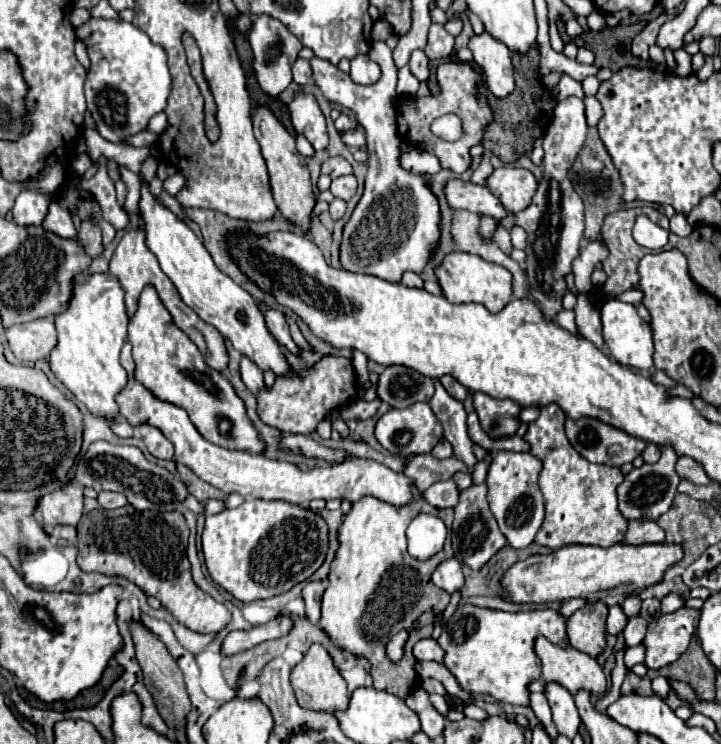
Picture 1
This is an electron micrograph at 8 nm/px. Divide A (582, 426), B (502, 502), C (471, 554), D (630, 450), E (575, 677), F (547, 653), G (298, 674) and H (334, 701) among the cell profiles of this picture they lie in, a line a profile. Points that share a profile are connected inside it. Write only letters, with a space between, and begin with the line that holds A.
A D
B
C
E F
G H

